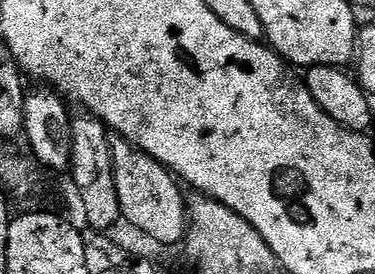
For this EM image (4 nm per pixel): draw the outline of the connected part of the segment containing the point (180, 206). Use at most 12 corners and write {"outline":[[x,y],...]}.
{"outline":[[113,146],[124,221],[162,244],[188,228],[183,186],[149,153]]}

